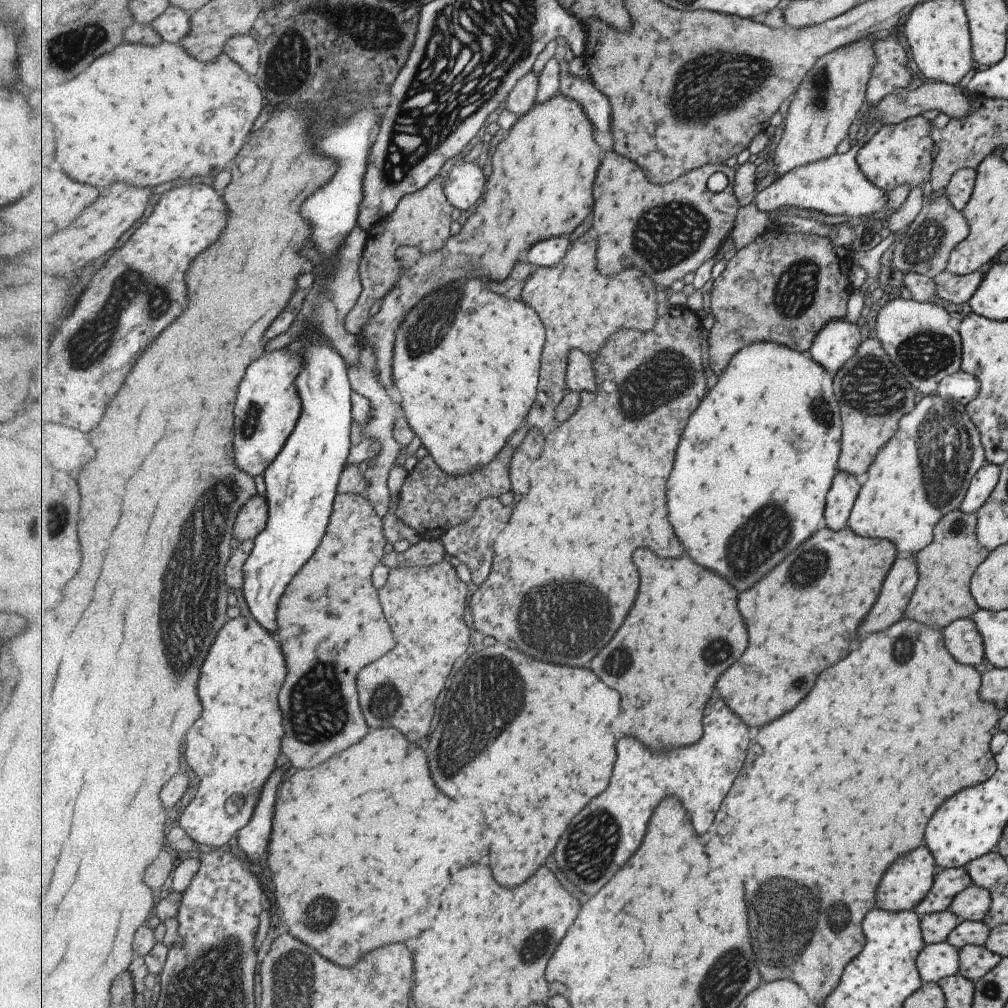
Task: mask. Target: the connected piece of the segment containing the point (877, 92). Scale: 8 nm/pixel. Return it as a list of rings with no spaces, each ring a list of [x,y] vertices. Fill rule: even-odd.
[[[893,30],[881,40],[873,40],[871,50],[875,54],[875,64],[866,84],[864,102],[866,106],[877,104],[883,96],[905,89],[911,82],[907,67],[907,56],[897,42],[897,34]]]

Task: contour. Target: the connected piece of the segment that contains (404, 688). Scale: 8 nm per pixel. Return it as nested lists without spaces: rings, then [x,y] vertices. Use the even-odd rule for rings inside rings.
[[[445,560],[433,566],[390,569],[386,583],[379,591],[387,620],[391,620],[391,628],[395,628],[397,646],[377,662],[363,668],[363,672],[359,674],[359,696],[363,700],[363,714],[367,716],[367,724],[371,724],[373,728],[399,728],[411,742],[419,742],[431,732],[431,720],[437,712],[437,698],[441,696],[455,668],[453,664],[467,652],[471,644],[471,628],[465,622],[469,586],[457,576],[455,566]]]

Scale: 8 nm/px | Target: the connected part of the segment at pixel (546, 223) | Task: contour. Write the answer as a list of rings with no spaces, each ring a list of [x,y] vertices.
[[[560,92],[553,98],[553,100],[549,100],[549,102],[545,102],[545,104],[535,104],[525,116],[521,116],[514,123],[513,128],[510,129],[510,133],[508,137],[504,138],[499,142],[496,146],[495,151],[495,162],[493,162],[493,176],[491,176],[491,184],[489,184],[489,190],[487,190],[487,196],[485,196],[485,202],[483,202],[483,206],[479,206],[479,210],[470,216],[462,226],[459,233],[455,236],[451,236],[449,238],[449,242],[439,250],[439,252],[429,252],[429,254],[425,254],[425,252],[419,252],[417,248],[409,248],[409,246],[403,246],[403,248],[399,248],[399,251],[396,252],[397,258],[399,258],[399,262],[401,262],[401,266],[403,266],[403,276],[399,278],[399,282],[393,286],[393,290],[385,296],[385,300],[382,300],[381,304],[376,308],[376,313],[374,317],[369,317],[369,322],[367,322],[367,326],[362,330],[362,339],[360,340],[360,346],[367,347],[371,346],[373,350],[375,350],[375,354],[377,354],[377,376],[379,382],[388,391],[393,392],[395,394],[396,388],[394,386],[394,356],[395,356],[395,340],[397,340],[397,332],[399,328],[401,328],[401,324],[405,322],[405,318],[407,318],[407,314],[423,300],[423,298],[427,298],[427,296],[431,296],[433,292],[437,292],[437,290],[441,290],[441,286],[445,286],[445,284],[451,284],[451,282],[455,282],[455,280],[461,280],[461,278],[465,278],[465,280],[471,280],[471,278],[489,278],[489,280],[495,280],[495,282],[503,282],[503,280],[507,280],[509,276],[511,276],[511,270],[513,270],[513,266],[519,262],[519,256],[525,252],[525,250],[529,250],[531,246],[535,246],[537,242],[541,242],[541,240],[547,240],[549,238],[555,238],[555,236],[563,236],[563,234],[571,234],[591,212],[594,211],[594,184],[596,181],[596,175],[598,174],[597,170],[601,166],[601,148],[599,144],[597,144],[597,140],[595,140],[595,134],[593,134],[593,128],[595,128],[595,124],[589,120],[589,116],[587,116],[587,112],[585,112],[585,108],[577,102],[577,100],[571,100],[571,98],[567,98],[567,96],[563,96]]]

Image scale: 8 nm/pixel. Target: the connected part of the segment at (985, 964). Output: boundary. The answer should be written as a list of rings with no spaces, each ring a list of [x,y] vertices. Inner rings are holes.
[[[965,944],[958,950],[959,968],[957,972],[972,982],[981,978],[1002,959],[998,954],[989,952],[984,946]]]

